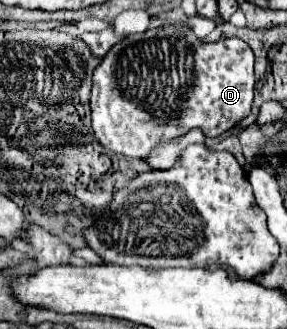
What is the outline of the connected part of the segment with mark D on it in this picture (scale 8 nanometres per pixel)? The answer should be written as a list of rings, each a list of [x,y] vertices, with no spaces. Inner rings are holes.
[[[185,24],[179,26],[161,26],[161,28],[153,28],[153,30],[145,30],[143,34],[131,34],[127,36],[123,42],[115,44],[109,54],[101,60],[101,64],[97,66],[97,70],[93,72],[93,88],[91,88],[91,124],[93,124],[93,132],[95,138],[99,140],[99,144],[115,154],[121,156],[129,156],[129,158],[147,158],[151,154],[153,148],[163,146],[165,142],[171,142],[183,134],[187,134],[193,128],[201,128],[203,134],[207,138],[217,138],[225,132],[229,132],[231,128],[237,126],[237,122],[241,122],[243,118],[249,116],[251,112],[251,104],[253,104],[253,86],[255,86],[255,74],[253,74],[253,54],[251,48],[247,46],[247,42],[243,42],[241,38],[227,38],[227,40],[219,40],[215,44],[205,44],[201,42],[193,30]]]

